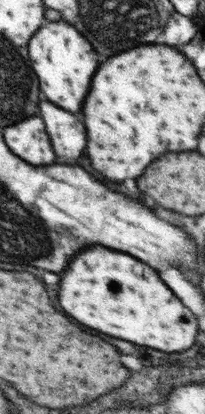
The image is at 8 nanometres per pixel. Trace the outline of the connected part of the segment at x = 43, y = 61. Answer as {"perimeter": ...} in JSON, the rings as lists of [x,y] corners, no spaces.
{"perimeter":[[[61,19],[47,23],[37,35],[33,35],[33,39],[29,39],[29,59],[33,59],[33,71],[37,71],[37,79],[41,79],[41,93],[45,99],[73,113],[79,111],[91,75],[101,65],[101,55],[97,55],[91,45]]]}

